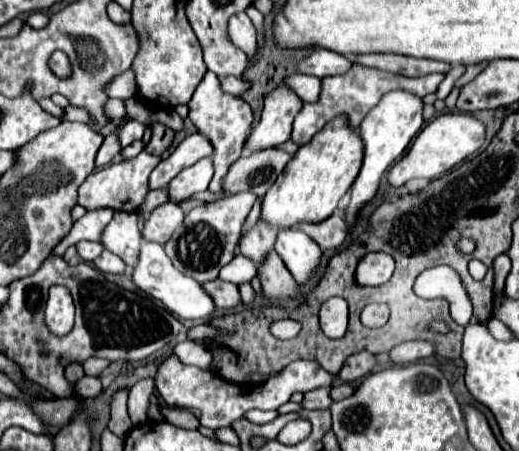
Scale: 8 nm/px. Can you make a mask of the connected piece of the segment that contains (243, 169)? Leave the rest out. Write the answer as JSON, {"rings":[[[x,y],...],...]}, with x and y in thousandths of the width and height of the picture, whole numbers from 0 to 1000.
{"rings":[[[516,330],[462,348],[435,392],[435,428],[489,424],[493,432],[513,432],[563,348],[563,339],[543,330]]]}

